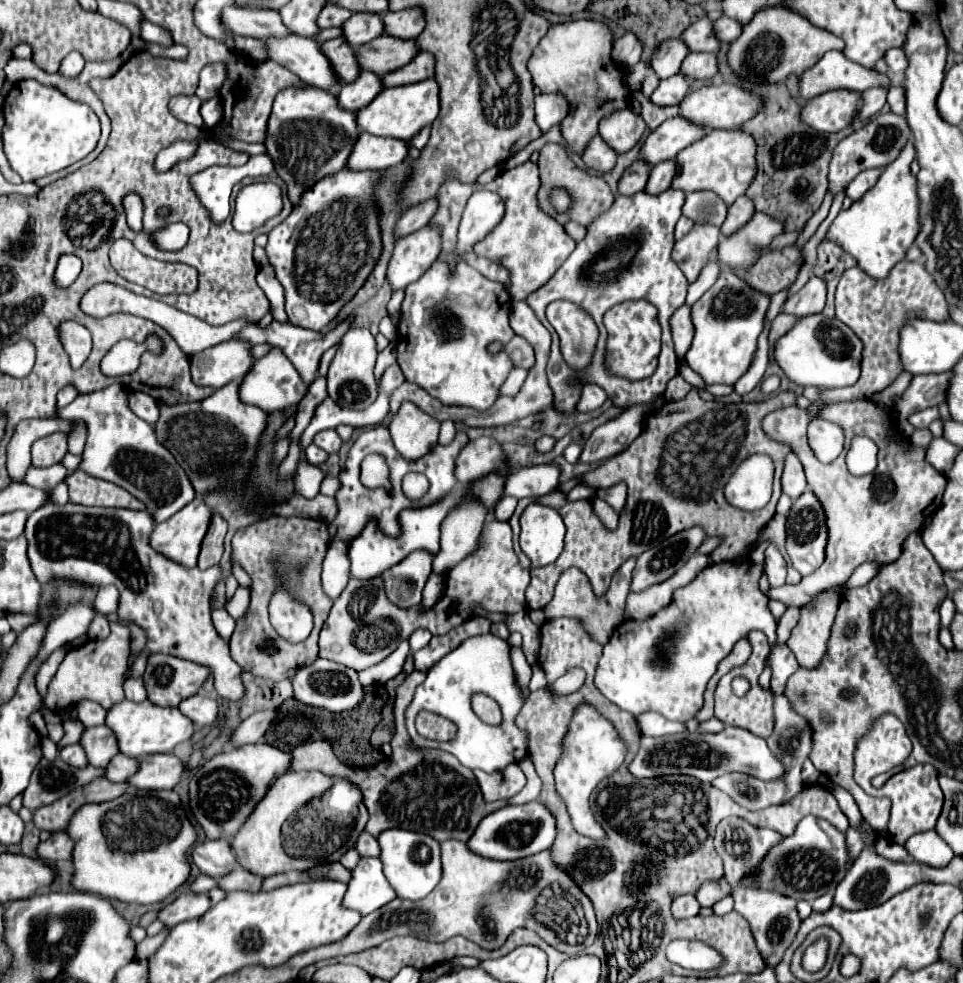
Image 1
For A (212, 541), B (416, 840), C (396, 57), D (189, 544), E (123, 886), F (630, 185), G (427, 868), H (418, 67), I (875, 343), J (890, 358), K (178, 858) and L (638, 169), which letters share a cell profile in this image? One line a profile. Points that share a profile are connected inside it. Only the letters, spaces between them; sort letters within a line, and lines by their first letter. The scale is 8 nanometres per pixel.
A
B G
C
D
E K
F L
H
I J

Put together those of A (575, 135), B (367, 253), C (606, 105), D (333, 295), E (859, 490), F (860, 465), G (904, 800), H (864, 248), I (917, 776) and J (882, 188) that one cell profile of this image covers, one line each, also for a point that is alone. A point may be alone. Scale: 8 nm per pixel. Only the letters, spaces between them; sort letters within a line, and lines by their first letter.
A C
B D
E
F
G I
H J

